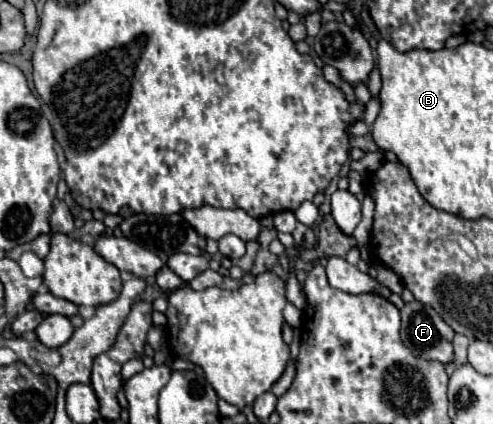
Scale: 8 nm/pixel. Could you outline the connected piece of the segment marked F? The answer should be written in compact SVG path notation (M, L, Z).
M417 300L405 304L405 308L401 310L401 340L403 344L417 356L417 358L423 358L427 362L441 362L443 366L445 364L451 364L455 358L453 358L453 330L443 322L443 318L431 308L431 306L425 306Z

